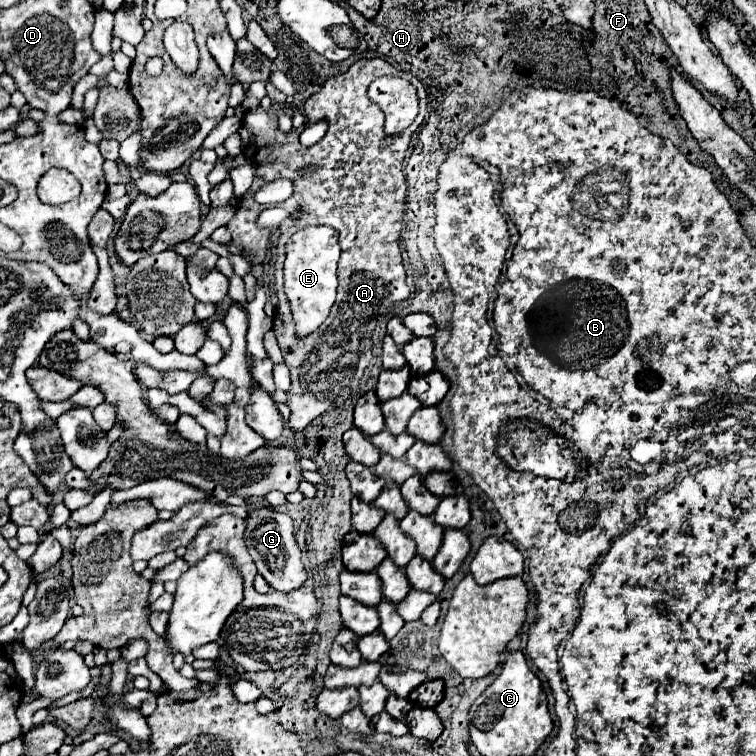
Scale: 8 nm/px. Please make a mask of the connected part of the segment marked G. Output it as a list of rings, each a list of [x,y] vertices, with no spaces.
[[[249,506],[249,516],[245,518],[245,534],[243,534],[245,546],[253,558],[253,562],[257,564],[259,574],[275,588],[281,592],[289,592],[299,588],[305,578],[305,566],[301,562],[301,550],[295,542],[295,534],[293,534],[293,520],[283,514],[277,512],[269,506]]]

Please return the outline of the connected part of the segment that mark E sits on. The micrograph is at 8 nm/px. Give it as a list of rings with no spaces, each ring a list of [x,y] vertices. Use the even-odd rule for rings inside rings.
[[[329,226],[303,228],[295,232],[285,244],[285,264],[283,264],[285,286],[283,288],[285,288],[287,300],[291,302],[297,338],[307,338],[327,320],[329,310],[335,302],[339,254],[341,254],[341,248],[337,242],[337,232]]]

